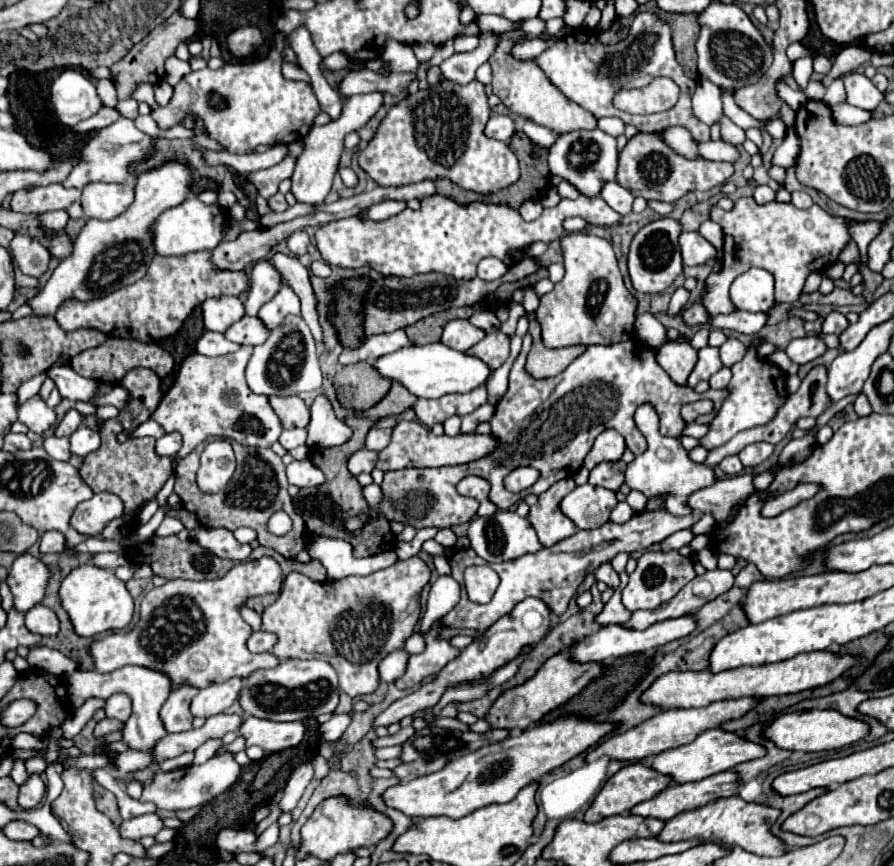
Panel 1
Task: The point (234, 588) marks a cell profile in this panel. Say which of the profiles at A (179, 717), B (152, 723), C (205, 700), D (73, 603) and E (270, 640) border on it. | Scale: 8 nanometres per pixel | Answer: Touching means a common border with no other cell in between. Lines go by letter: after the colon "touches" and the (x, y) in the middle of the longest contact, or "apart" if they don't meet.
A: touches (188, 683)
B: touches (137, 665)
C: touches (220, 682)
D: touches (125, 630)
E: touches (250, 650)

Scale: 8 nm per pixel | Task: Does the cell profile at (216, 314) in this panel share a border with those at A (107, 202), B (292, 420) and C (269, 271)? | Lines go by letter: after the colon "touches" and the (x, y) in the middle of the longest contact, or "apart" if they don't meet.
A: apart
B: apart
C: touches (243, 306)

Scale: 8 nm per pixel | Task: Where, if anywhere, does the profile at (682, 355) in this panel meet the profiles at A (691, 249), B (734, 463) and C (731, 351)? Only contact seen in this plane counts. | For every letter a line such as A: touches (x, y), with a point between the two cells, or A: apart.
A: apart
B: apart
C: apart

